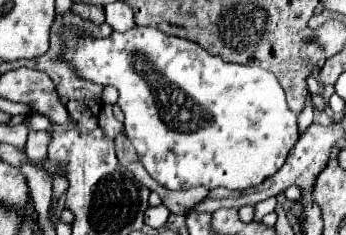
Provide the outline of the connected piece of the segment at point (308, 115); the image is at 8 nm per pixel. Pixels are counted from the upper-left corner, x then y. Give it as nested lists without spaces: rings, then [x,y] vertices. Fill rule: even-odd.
[[[311,95],[307,97],[307,101],[305,101],[305,109],[303,109],[303,113],[299,115],[299,137],[303,135],[303,129],[307,129],[311,123],[313,123],[313,115],[315,115],[315,109],[313,109],[313,103],[311,103]]]

